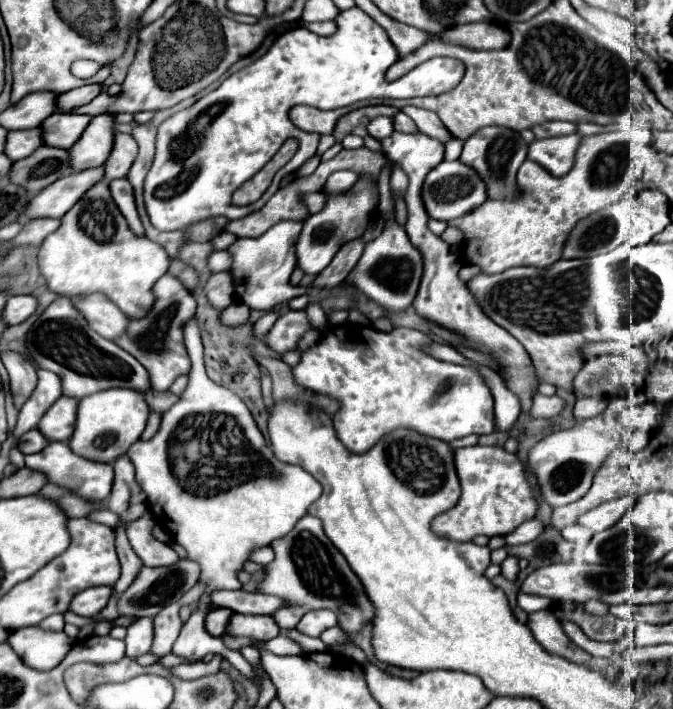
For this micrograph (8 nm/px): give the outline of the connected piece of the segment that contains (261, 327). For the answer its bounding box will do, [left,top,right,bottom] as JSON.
[253,311,280,337]

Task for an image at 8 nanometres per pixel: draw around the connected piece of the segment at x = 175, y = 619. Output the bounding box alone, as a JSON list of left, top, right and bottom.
[150,604,182,656]

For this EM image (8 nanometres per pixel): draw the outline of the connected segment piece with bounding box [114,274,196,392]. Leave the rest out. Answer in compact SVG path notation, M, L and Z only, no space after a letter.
M164 274L154 284L154 296L156 296L156 300L154 300L154 306L148 312L148 316L144 316L142 320L130 320L128 332L124 332L124 336L116 338L114 342L120 348L124 348L128 354L132 354L148 370L152 390L166 392L178 376L190 372L190 358L188 358L188 352L184 346L182 328L194 316L196 300L170 274Z

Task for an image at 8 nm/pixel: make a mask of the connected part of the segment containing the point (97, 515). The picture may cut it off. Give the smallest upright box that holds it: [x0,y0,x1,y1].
[88,508,120,528]

